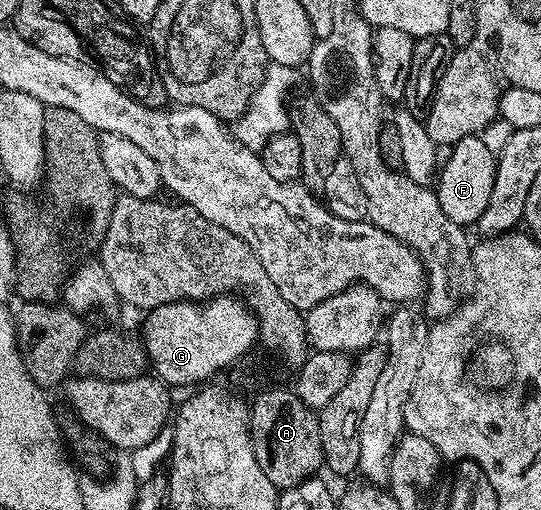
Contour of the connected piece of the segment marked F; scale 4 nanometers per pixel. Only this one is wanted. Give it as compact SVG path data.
M479 134L461 138L461 142L449 148L437 172L437 195L441 202L441 210L445 210L446 216L453 222L464 226L478 225L481 214L485 214L485 206L489 206L496 159L497 156L489 152Z

